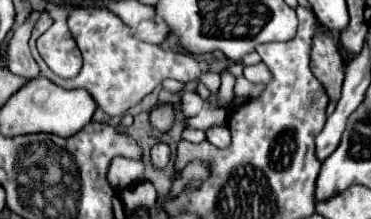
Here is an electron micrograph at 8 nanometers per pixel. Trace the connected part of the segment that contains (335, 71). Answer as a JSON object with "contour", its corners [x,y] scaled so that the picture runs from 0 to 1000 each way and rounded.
{"contour":[[[879,137],[857,146],[841,183],[841,247],[836,301],[846,347],[868,374],[889,466],[884,466],[884,530],[900,511],[906,466],[916,457],[916,402],[927,365],[927,301],[922,256],[911,237],[911,146]]]}

